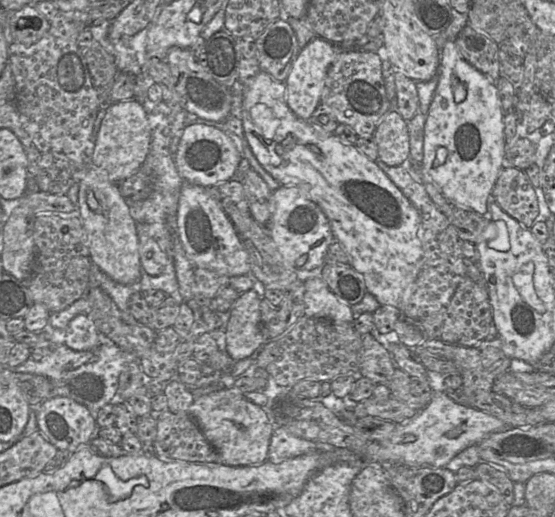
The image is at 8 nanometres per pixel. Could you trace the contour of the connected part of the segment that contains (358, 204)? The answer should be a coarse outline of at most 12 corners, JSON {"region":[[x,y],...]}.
{"region":[[244,86],[245,136],[301,188],[381,306],[403,309],[421,218],[355,145]]}

